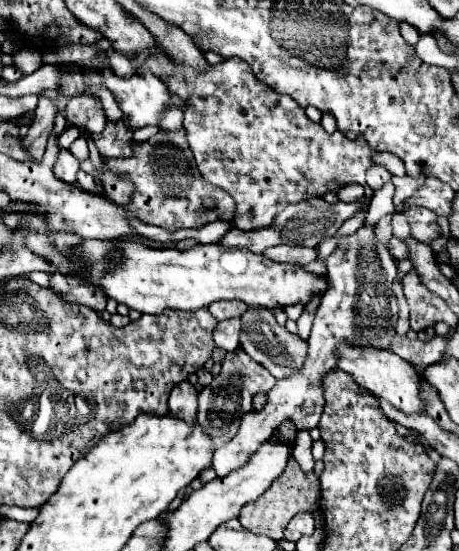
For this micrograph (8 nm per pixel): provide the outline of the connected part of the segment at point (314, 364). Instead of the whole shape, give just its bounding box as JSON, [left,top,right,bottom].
[213,226,399,477]

